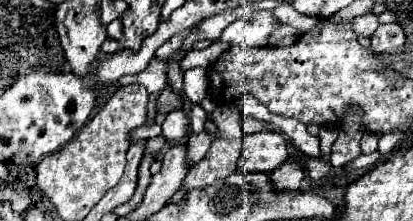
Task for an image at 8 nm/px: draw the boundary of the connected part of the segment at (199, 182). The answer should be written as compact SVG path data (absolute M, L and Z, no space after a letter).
M217 106L211 114L219 128L217 140L213 140L207 156L187 172L183 186L187 190L205 188L219 178L225 178L237 170L237 160L241 156L243 132L241 132L241 108L237 106Z

